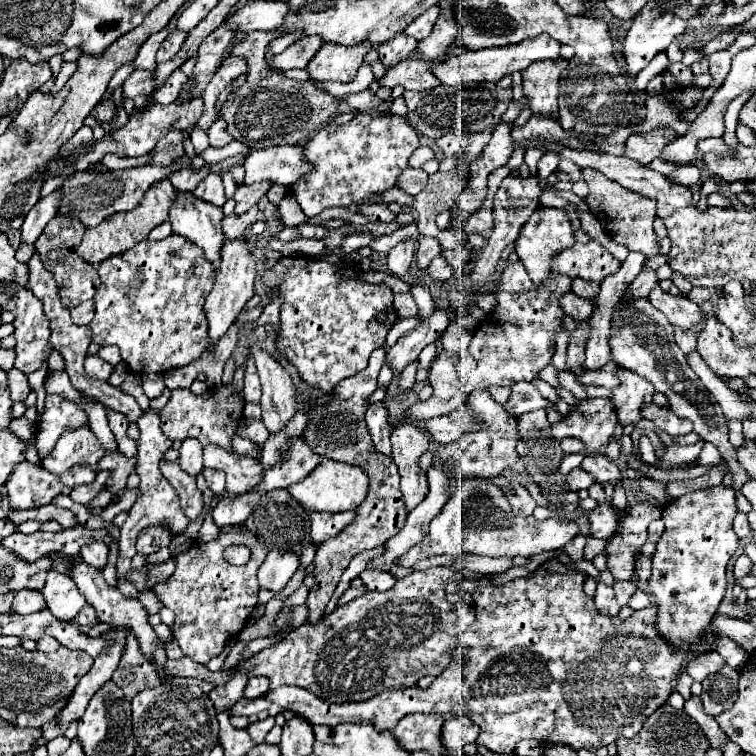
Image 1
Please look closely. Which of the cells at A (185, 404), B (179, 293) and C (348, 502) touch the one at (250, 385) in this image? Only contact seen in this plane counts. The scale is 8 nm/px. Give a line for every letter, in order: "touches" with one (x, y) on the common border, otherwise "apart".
A: touches (243, 383)
B: apart
C: apart

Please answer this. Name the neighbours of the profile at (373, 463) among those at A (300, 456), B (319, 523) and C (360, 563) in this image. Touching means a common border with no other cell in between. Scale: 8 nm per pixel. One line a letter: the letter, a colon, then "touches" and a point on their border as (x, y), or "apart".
A: touches (310, 448)
B: touches (341, 529)
C: touches (343, 572)

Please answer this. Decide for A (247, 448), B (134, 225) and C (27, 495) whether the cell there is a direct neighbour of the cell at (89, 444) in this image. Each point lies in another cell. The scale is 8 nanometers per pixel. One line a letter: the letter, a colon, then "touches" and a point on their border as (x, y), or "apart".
A: apart
B: apart
C: touches (69, 470)

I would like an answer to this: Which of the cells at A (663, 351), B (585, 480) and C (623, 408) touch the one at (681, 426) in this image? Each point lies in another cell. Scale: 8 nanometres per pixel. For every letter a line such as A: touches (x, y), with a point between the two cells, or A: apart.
A: touches (682, 418)
B: apart
C: touches (641, 407)

